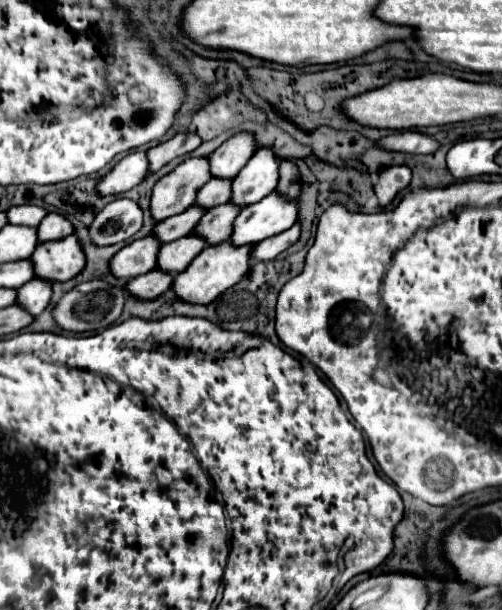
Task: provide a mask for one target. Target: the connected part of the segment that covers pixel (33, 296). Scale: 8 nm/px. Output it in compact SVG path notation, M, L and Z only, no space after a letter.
M30 280L22 288L18 288L16 294L16 304L36 318L50 302L52 284L46 284L46 280Z

